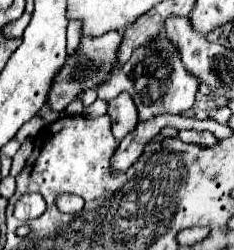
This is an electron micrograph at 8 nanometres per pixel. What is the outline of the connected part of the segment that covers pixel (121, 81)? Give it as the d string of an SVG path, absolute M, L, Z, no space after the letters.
M159 36L151 42L135 48L131 58L119 68L119 72L111 76L111 82L99 86L97 95L103 100L111 100L115 94L119 94L123 90L133 96L135 106L139 110L139 120L143 122L161 112L183 114L185 110L189 110L193 106L195 94L199 90L199 78L185 68L177 46L169 38Z

